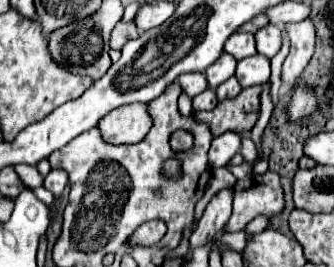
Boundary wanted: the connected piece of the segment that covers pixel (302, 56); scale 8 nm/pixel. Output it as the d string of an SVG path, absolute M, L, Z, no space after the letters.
M304 19L300 23L284 23L284 35L290 41L290 53L282 65L282 81L286 87L292 87L314 55L316 47L314 21Z

